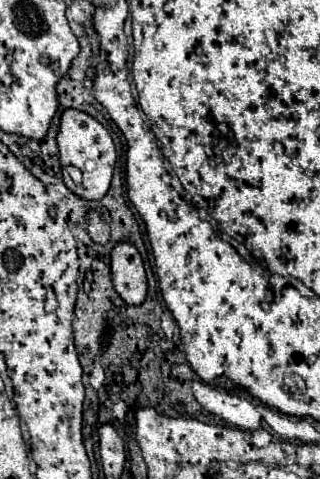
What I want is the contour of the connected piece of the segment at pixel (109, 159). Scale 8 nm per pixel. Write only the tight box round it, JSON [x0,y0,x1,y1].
[57,107,115,201]

